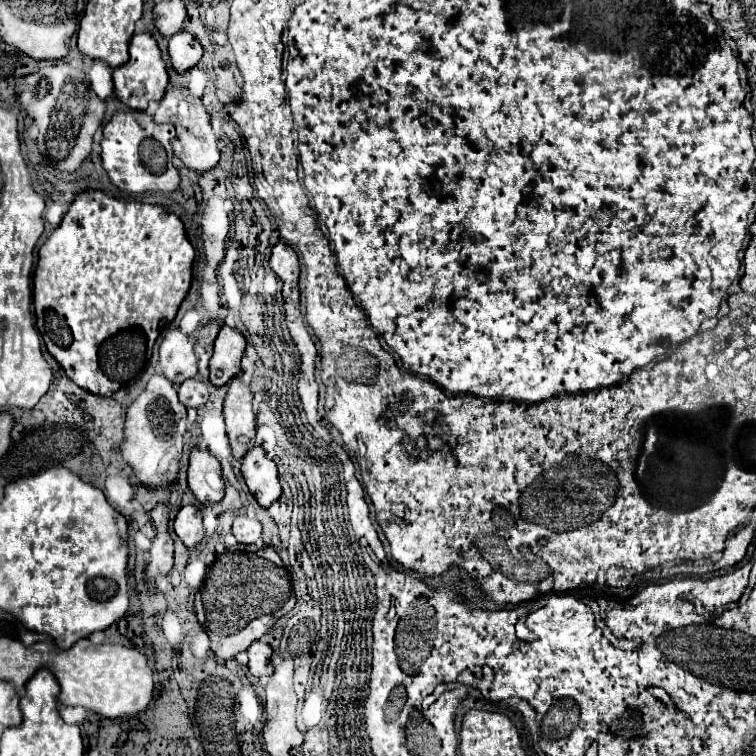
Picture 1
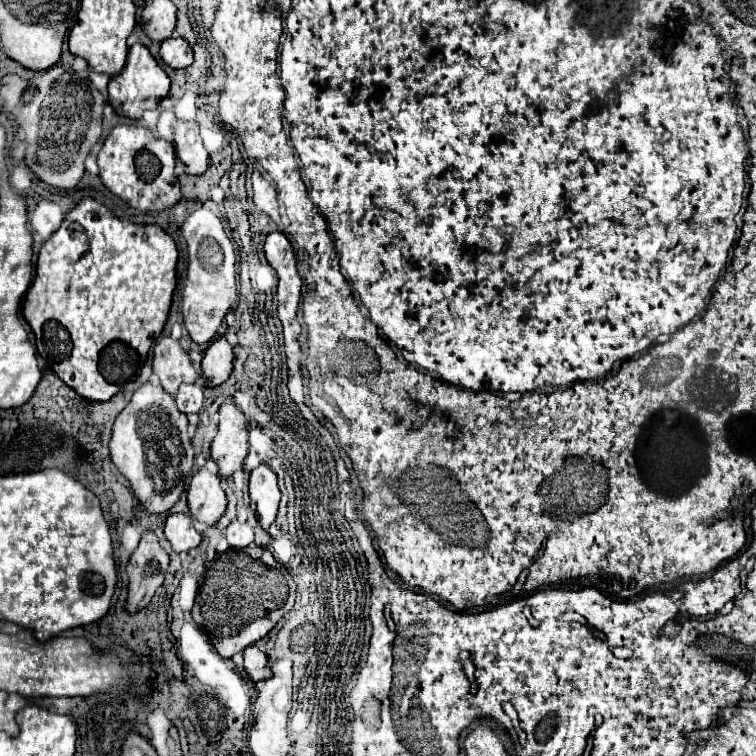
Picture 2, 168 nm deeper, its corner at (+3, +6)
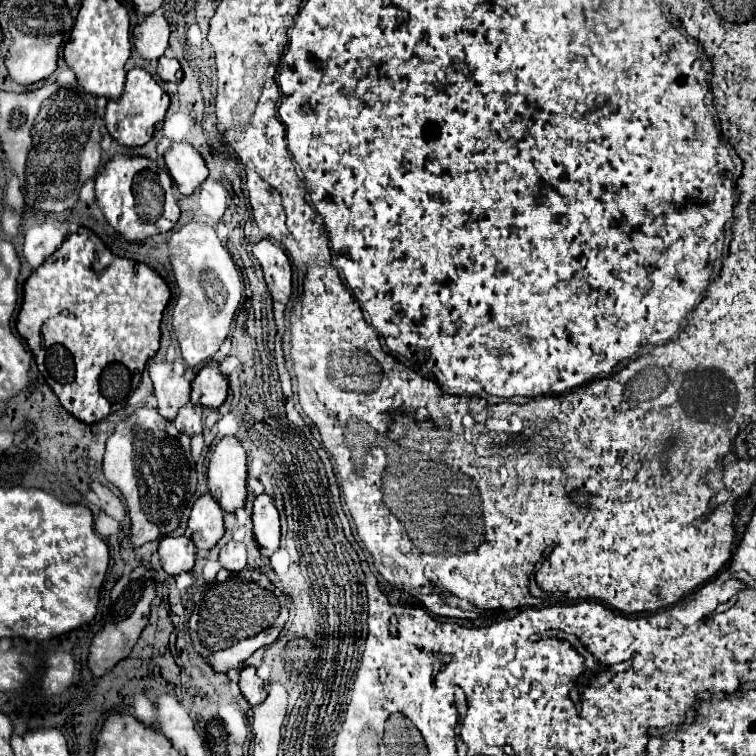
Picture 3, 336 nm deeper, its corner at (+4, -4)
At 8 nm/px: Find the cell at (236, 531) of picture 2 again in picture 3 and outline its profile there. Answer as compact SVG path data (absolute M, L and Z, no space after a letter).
M226 542L220 550L220 564L230 572L240 572L246 568L246 544L244 542Z

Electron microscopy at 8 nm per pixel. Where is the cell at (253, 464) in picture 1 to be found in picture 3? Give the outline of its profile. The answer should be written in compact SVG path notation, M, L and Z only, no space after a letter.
M258 494L252 508L254 540L264 556L270 556L280 546L280 518L274 500L268 494Z

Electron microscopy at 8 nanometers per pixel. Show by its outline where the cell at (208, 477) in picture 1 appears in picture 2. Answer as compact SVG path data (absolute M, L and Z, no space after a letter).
M201 468L191 478L187 500L191 514L207 526L215 526L227 508L227 496L221 488L219 476L211 474L207 468Z

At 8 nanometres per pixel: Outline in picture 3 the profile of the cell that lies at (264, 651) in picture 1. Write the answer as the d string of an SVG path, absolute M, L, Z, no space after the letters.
M244 666L242 674L240 674L240 692L244 694L244 698L246 698L252 706L266 700L266 696L268 696L268 686L258 678L254 666Z

